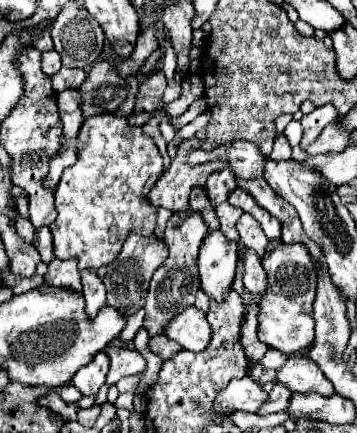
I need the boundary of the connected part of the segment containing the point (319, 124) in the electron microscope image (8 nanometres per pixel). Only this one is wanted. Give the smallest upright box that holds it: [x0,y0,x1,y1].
[301,105,337,149]

